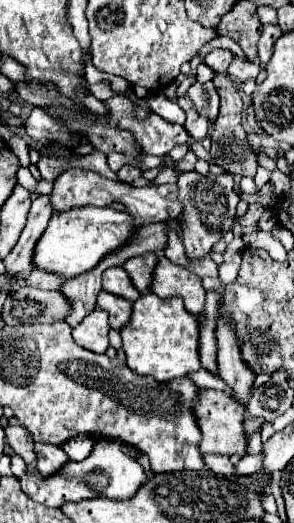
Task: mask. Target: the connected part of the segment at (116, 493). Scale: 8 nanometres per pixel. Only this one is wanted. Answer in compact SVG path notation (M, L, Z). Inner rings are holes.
M98 439L98 443L92 447L90 455L84 461L68 461L58 475L50 475L50 479L42 479L40 475L34 475L32 471L18 477L22 491L46 505L46 507L62 507L62 503L68 501L82 501L92 497L110 497L110 499L130 499L142 483L150 479L150 473L146 473L138 461L128 457L122 451L122 443L116 439Z

